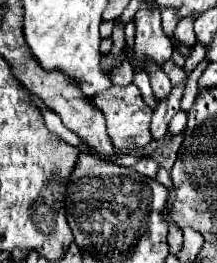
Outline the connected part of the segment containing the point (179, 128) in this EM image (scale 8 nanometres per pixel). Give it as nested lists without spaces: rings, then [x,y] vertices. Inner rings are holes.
[[[177,112],[171,118],[171,124],[167,126],[167,130],[169,130],[171,136],[175,136],[175,134],[181,134],[185,130],[185,124],[187,124],[187,114],[185,112]]]

